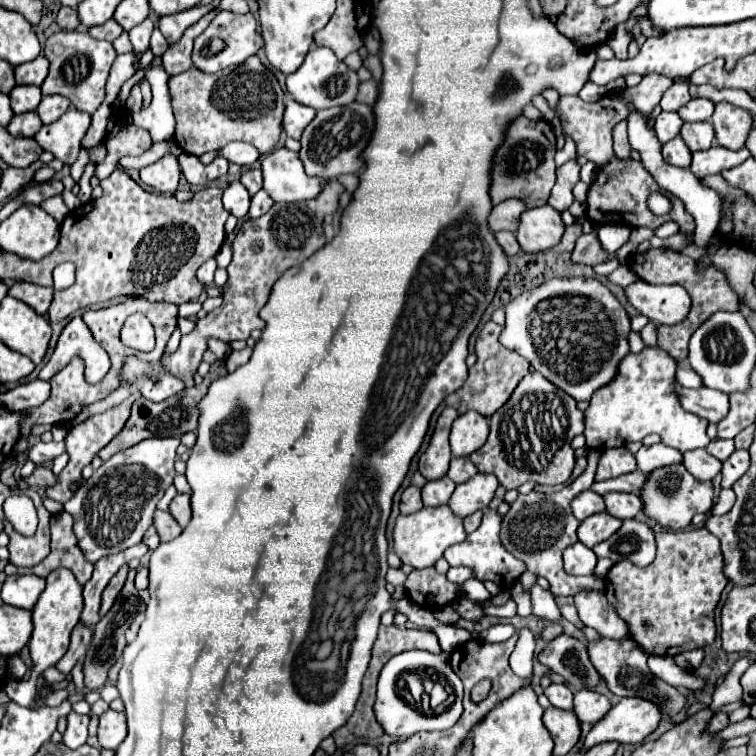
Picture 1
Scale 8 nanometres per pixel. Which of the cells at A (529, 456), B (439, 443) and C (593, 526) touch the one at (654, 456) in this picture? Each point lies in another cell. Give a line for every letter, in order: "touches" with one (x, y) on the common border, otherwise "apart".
A: apart
B: apart
C: apart

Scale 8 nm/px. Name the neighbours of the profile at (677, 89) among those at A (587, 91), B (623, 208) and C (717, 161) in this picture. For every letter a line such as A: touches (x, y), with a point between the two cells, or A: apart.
A: apart
B: touches (663, 94)
C: apart

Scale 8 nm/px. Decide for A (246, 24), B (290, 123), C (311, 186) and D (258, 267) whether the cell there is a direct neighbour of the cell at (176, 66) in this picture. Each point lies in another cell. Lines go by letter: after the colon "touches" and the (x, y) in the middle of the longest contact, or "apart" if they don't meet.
A: touches (197, 36)
B: apart
C: apart
D: apart

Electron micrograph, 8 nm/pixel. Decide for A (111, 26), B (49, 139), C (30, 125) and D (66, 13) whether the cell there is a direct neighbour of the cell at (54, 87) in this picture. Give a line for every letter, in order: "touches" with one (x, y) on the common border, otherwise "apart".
A: touches (96, 38)
B: touches (81, 110)
C: apart
D: touches (70, 30)

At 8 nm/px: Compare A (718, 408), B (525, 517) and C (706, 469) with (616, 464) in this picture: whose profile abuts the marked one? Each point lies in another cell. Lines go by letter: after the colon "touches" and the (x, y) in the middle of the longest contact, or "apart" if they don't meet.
A: apart
B: touches (596, 466)
C: apart

